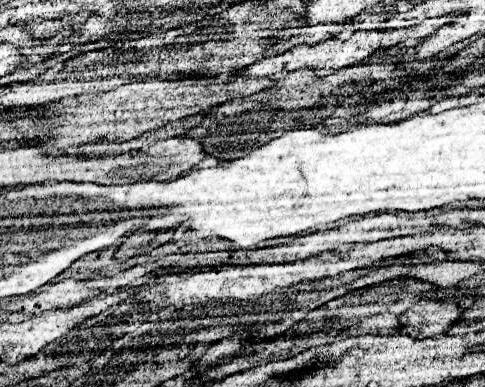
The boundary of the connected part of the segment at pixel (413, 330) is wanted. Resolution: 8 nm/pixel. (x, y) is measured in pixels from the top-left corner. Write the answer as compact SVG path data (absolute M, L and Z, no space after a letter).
M423 298L413 308L409 308L399 320L409 336L425 338L447 332L447 326L451 326L459 318L459 314L463 314L463 308L457 306L453 300Z

